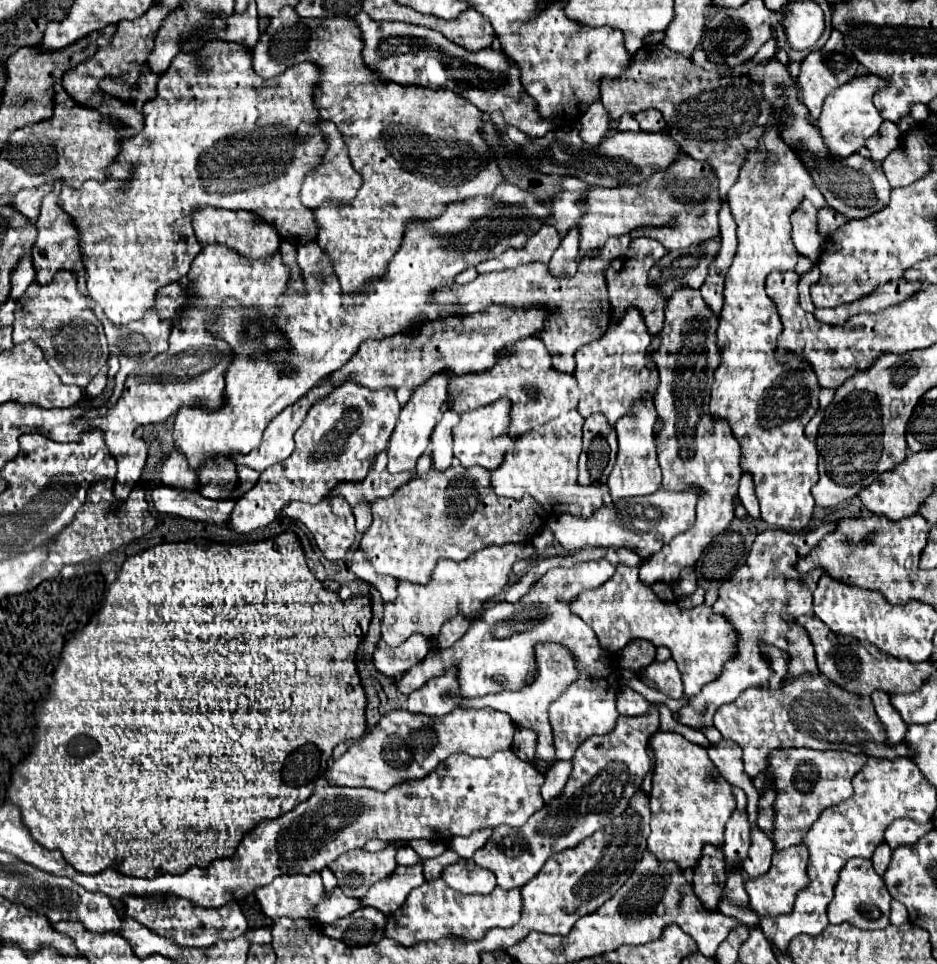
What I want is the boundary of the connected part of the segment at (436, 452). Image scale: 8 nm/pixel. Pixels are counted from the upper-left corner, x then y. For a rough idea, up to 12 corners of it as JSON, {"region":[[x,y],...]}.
{"region":[[442,408],[430,454],[436,470],[446,470],[452,460],[452,428],[460,414]]}

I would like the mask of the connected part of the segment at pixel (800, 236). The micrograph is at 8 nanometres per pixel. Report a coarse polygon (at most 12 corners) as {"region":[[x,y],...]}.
{"region":[[814,204],[790,216],[796,250],[814,262],[822,252]]}

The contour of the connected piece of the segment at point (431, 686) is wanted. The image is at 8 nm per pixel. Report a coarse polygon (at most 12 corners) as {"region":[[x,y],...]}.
{"region":[[458,668],[408,696],[408,710],[444,716],[458,708]]}

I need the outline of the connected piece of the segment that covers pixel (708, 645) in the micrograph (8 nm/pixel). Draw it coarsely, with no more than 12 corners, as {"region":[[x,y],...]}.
{"region":[[636,568],[574,598],[604,650],[634,638],[670,648],[684,696],[718,678],[734,628],[680,610]]}

